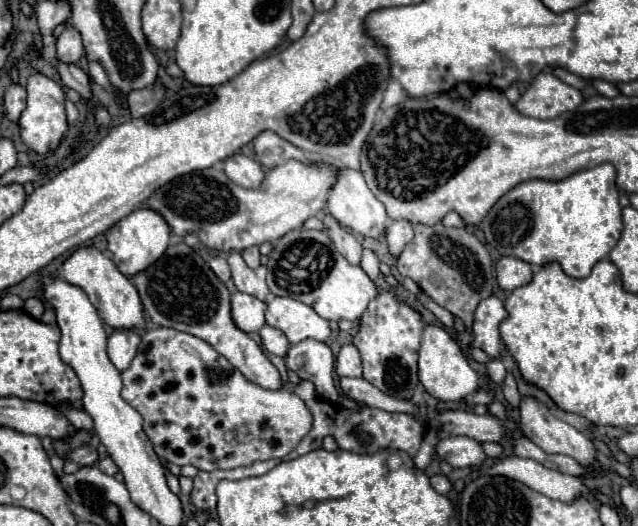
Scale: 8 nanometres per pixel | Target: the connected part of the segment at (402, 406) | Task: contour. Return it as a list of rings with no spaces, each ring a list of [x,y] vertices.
[[[341,377],[339,387],[343,389],[343,393],[347,397],[351,397],[357,403],[377,407],[383,411],[391,411],[391,413],[417,413],[417,405],[413,401],[389,397],[383,391],[379,391],[377,387],[373,387],[369,381],[365,381],[363,377],[359,377],[359,379]]]

